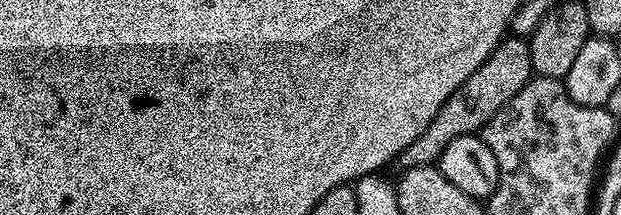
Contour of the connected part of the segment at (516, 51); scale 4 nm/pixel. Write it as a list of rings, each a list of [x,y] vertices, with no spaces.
[[[515,36],[505,37],[504,41],[496,45],[494,52],[490,52],[490,56],[482,64],[482,68],[478,68],[474,72],[474,76],[465,80],[448,97],[446,104],[442,104],[438,116],[434,116],[434,120],[430,120],[426,132],[422,132],[422,136],[418,136],[418,140],[414,140],[414,144],[410,144],[400,153],[399,165],[402,164],[401,167],[407,168],[439,163],[442,148],[446,148],[446,144],[450,144],[450,140],[454,140],[454,136],[466,136],[483,131],[485,124],[507,102],[514,100],[514,96],[518,96],[518,92],[522,92],[522,88],[526,88],[526,84],[533,76],[530,48],[527,41]]]

